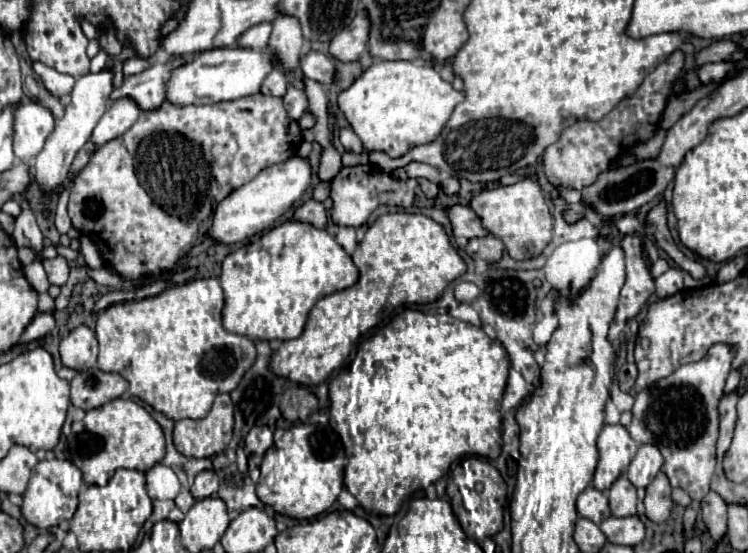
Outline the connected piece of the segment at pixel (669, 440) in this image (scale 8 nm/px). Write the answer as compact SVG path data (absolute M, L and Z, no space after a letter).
M712 345L710 351L696 363L682 365L676 373L656 381L638 393L636 403L632 407L632 423L628 427L632 439L636 443L652 443L664 455L662 471L668 475L672 487L682 487L692 499L700 501L710 491L710 481L716 465L716 437L718 437L718 401L722 397L722 389L726 377L730 373L732 351L726 345Z

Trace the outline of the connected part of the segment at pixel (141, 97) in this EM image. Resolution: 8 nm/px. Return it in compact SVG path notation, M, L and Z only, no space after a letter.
M170 57L168 63L152 63L150 69L138 73L138 75L128 75L122 83L122 87L116 87L110 93L112 101L118 99L132 99L138 103L142 111L152 111L158 109L164 103L164 85L170 77L170 71L176 65L182 65L184 57Z

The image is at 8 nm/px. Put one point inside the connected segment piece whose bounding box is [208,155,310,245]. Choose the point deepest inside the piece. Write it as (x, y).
(254, 207)

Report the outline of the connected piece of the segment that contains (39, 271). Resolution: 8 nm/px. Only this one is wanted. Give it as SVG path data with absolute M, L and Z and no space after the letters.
M34 261L34 263L26 265L26 267L24 267L24 275L26 275L28 283L30 283L38 293L48 291L50 283L48 283L48 279L46 279L46 271L44 271L44 267L40 267L40 263Z

